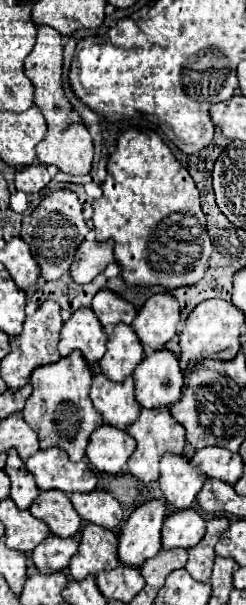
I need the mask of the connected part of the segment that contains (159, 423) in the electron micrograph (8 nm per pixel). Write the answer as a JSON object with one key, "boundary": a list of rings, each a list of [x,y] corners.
{"boundary":[[[168,407],[142,409],[140,417],[128,427],[128,433],[138,443],[136,451],[128,459],[128,471],[134,477],[138,477],[140,481],[144,481],[144,483],[150,483],[150,481],[158,479],[158,463],[160,463],[160,459],[162,459],[164,453],[168,453],[168,451],[182,453],[182,447],[186,443],[186,439],[184,439],[184,427],[180,427],[180,423],[170,417],[170,409]]]}

